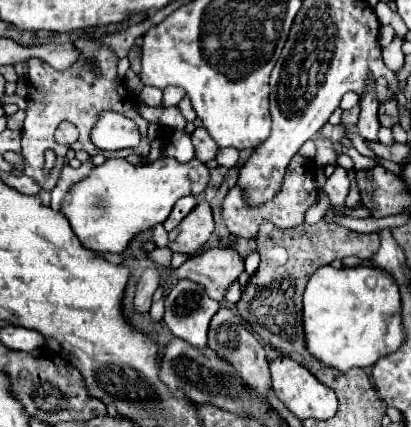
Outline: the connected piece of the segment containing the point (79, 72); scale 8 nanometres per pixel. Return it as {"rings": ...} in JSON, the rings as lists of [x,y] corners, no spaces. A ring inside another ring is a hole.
{"rings":[[[75,39],[73,47],[79,49],[81,59],[77,59],[77,63],[73,63],[69,69],[65,71],[57,71],[53,69],[49,63],[39,61],[39,59],[29,59],[27,67],[29,67],[29,79],[27,79],[27,117],[25,117],[25,125],[21,129],[21,146],[23,159],[25,159],[25,175],[33,177],[45,191],[51,191],[59,179],[59,171],[61,171],[67,153],[67,146],[55,143],[53,133],[57,129],[57,125],[61,121],[71,121],[77,129],[79,129],[79,139],[73,143],[73,149],[83,149],[89,155],[97,153],[97,149],[89,143],[89,129],[95,125],[97,115],[103,109],[113,109],[119,111],[127,117],[131,117],[139,131],[141,131],[141,143],[134,148],[127,148],[119,151],[104,151],[102,154],[106,158],[122,158],[125,159],[129,155],[137,155],[146,157],[149,155],[149,141],[147,141],[147,127],[149,123],[137,113],[137,97],[133,93],[129,93],[121,81],[121,77],[117,75],[117,61],[119,57],[111,51],[111,47],[99,43],[99,41],[89,41],[89,39]],[[87,59],[95,59],[97,67],[101,69],[99,73],[91,73],[87,67]],[[51,149],[57,155],[55,167],[51,169],[49,175],[43,173],[43,163],[45,163],[45,151]]]}

